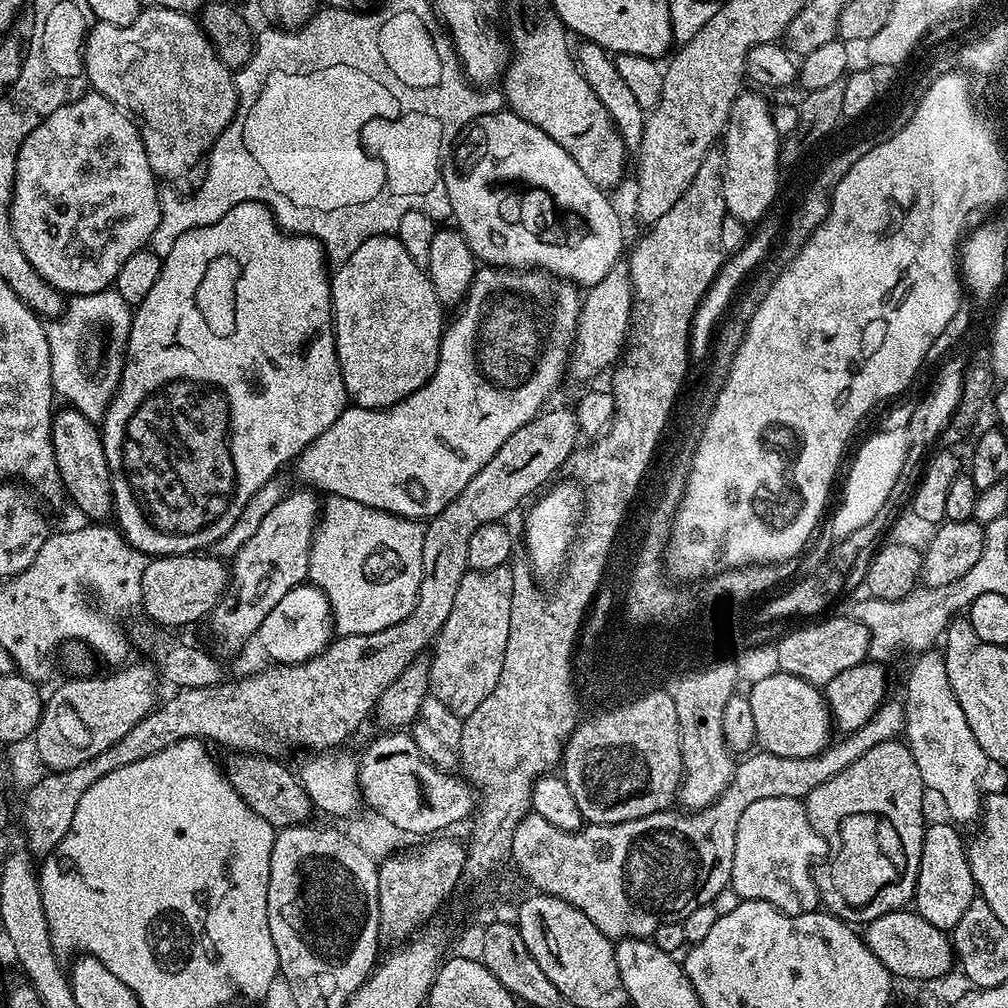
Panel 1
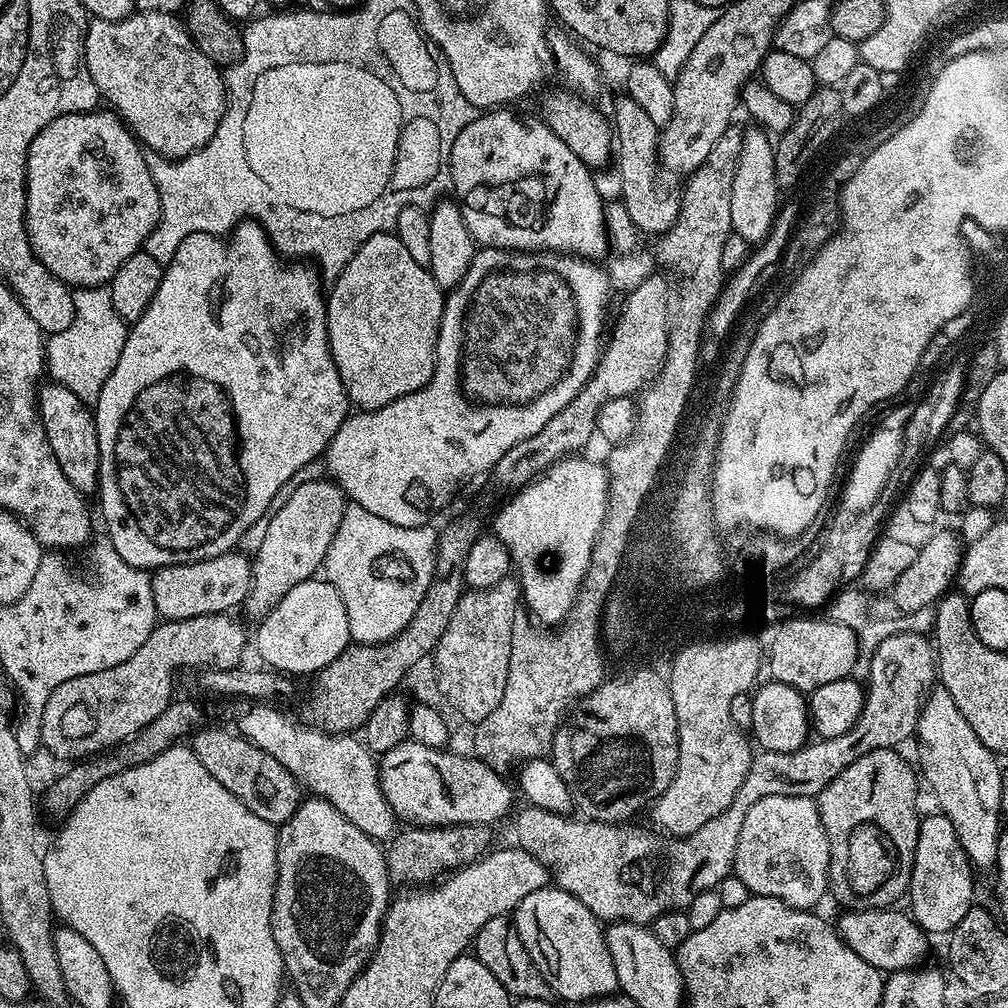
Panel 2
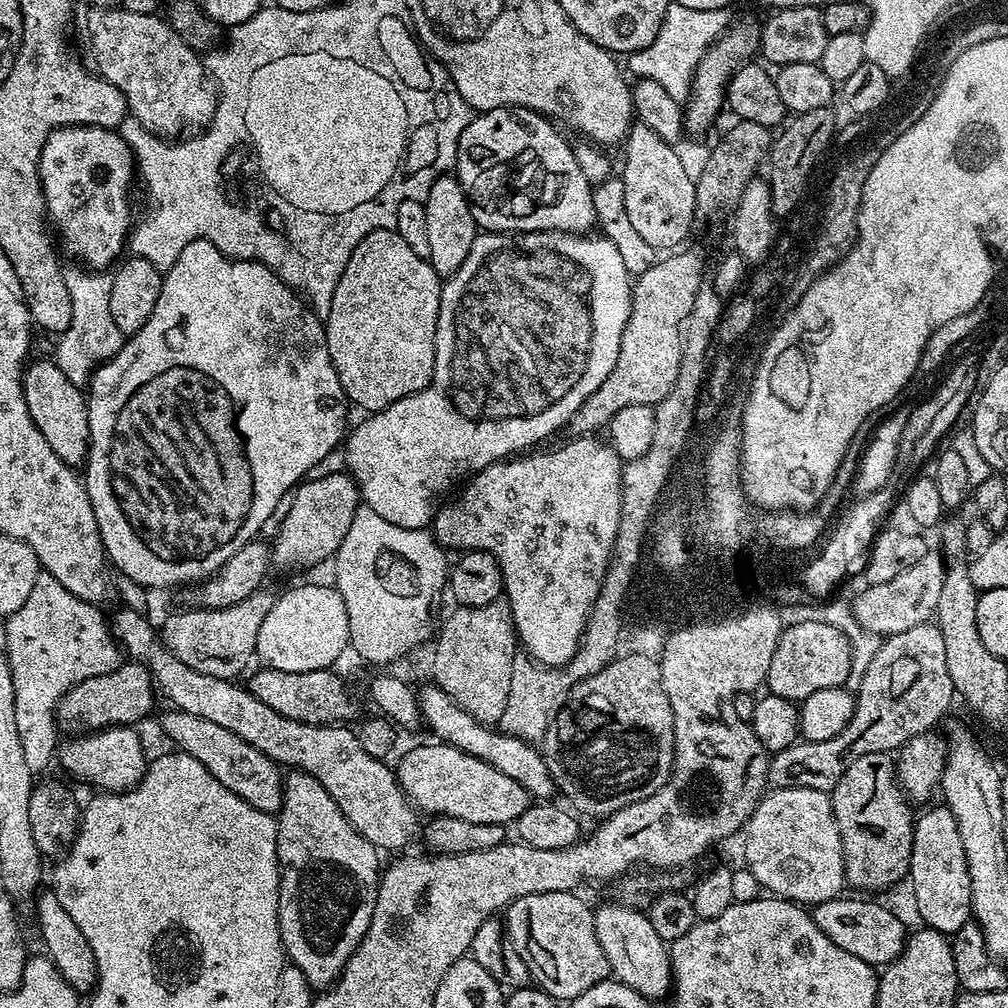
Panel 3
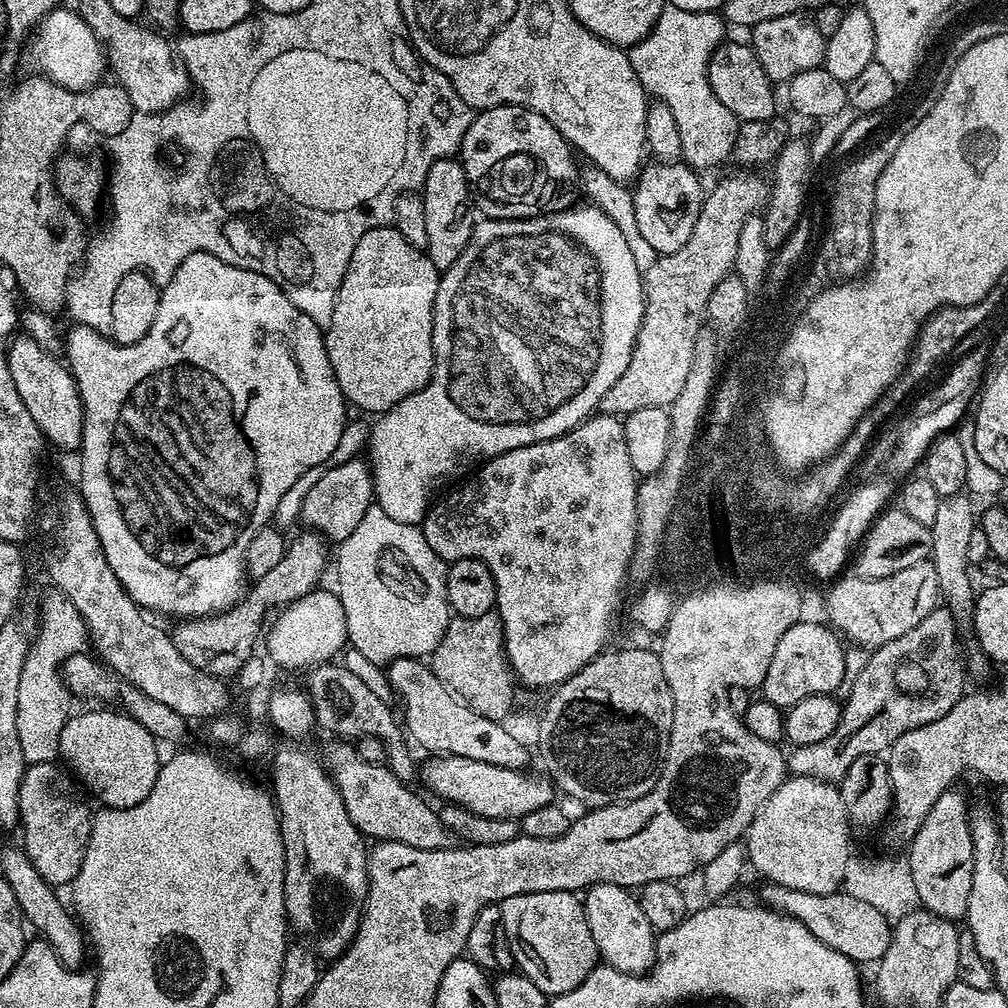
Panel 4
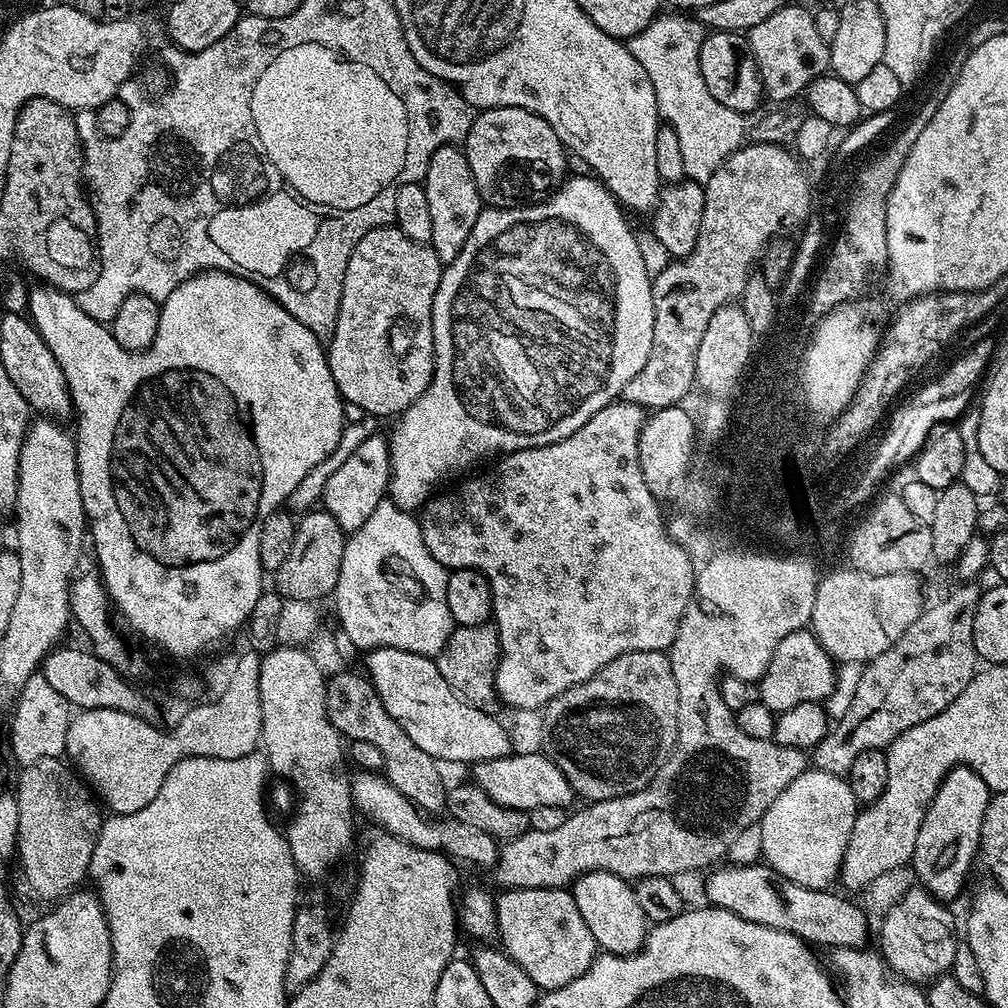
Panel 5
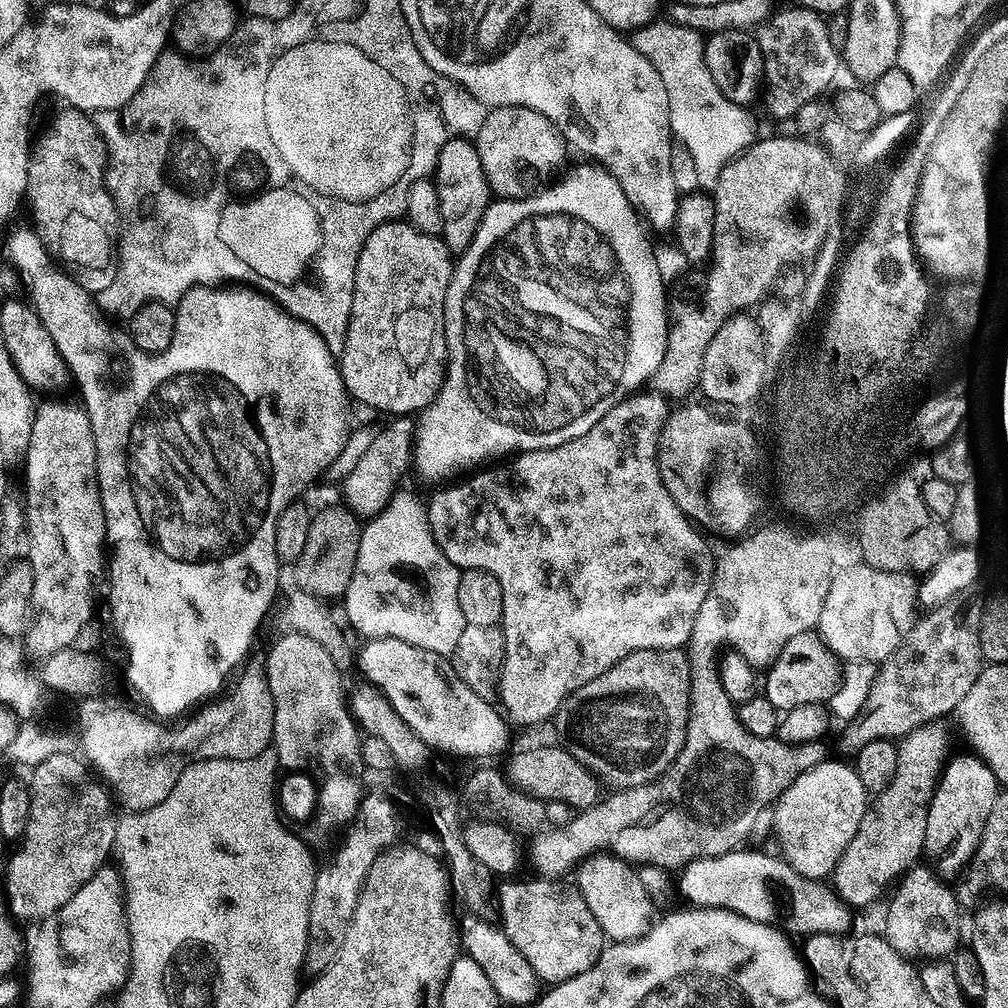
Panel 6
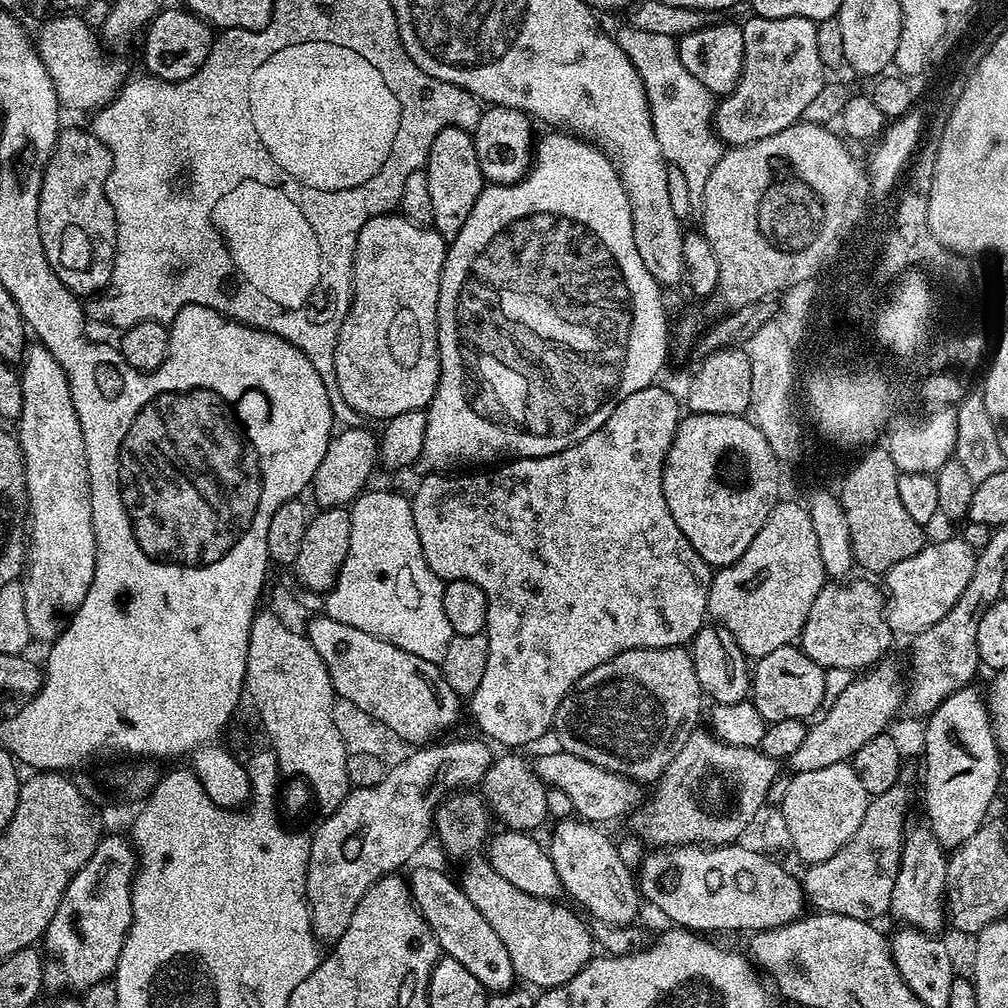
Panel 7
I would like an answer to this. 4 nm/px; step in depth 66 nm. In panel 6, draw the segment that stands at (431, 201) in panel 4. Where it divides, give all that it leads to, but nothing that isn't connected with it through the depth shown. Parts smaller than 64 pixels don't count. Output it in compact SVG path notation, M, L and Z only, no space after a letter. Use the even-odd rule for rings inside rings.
M455 136L446 142L436 159L434 179L438 192L438 211L442 214L440 236L449 252L459 254L472 241L478 222L490 203L486 174L482 170L482 158L478 158L475 143L463 136Z

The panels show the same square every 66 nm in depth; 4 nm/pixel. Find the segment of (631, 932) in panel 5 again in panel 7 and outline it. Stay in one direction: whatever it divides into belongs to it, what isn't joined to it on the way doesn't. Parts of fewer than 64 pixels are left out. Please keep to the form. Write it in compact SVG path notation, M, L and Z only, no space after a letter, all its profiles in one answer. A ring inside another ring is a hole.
M579 818L559 821L552 832L552 841L547 841L548 857L558 870L561 889L568 892L585 908L593 921L602 924L631 925L640 912L642 897L633 869L618 858L613 837L608 837L603 827Z

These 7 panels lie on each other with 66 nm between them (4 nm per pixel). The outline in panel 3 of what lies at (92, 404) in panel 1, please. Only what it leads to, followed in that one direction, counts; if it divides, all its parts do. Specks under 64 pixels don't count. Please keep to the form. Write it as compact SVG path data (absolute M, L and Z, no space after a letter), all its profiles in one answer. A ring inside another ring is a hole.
M80 266L64 268L66 290L70 290L70 302L74 306L74 318L68 331L59 337L54 362L70 378L70 382L84 386L92 379L92 373L109 361L119 350L122 340L117 335L114 318L110 318L110 286L112 277L104 270L85 270Z

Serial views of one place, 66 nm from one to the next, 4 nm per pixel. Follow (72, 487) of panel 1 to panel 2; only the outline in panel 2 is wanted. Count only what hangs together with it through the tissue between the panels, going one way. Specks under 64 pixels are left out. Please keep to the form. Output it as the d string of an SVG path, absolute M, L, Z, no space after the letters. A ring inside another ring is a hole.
M44 382L39 385L38 407L40 421L50 442L50 450L54 450L58 466L62 466L62 474L70 478L70 486L74 486L74 490L85 494L95 493L100 482L100 455L93 409L80 400L78 394L55 382Z

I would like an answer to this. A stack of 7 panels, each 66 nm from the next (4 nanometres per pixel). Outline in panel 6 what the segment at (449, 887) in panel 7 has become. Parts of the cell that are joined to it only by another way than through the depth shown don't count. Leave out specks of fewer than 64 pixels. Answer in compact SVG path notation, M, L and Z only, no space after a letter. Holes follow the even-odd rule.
M468 914L465 917L464 925L461 928L459 925L458 928L459 943L467 956L482 968L482 974L490 978L490 986L494 986L497 998L505 1005L531 1005L541 995L542 981L526 962L526 958L522 958L522 954L510 942L510 938L495 923L487 924L484 918L476 914Z

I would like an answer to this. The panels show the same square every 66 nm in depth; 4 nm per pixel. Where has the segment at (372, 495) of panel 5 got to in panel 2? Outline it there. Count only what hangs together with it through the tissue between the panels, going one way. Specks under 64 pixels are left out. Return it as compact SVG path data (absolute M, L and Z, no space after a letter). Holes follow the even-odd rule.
M301 479L298 490L290 494L286 506L275 509L268 516L262 546L258 546L252 560L254 579L246 599L246 609L253 621L261 621L288 591L300 582L313 579L324 567L330 542L334 542L334 534L342 522L346 497L339 484L323 479Z

